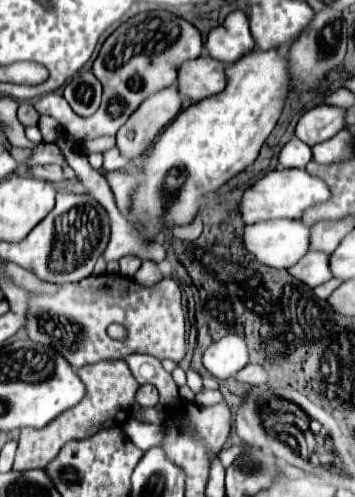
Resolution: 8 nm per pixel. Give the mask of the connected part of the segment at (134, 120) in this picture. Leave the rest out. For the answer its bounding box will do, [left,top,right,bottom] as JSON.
[118,84,182,158]

